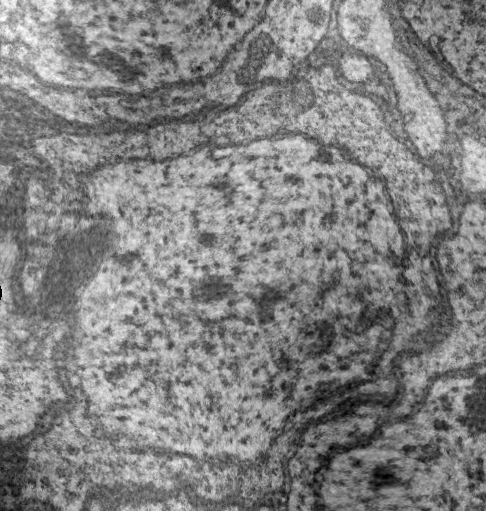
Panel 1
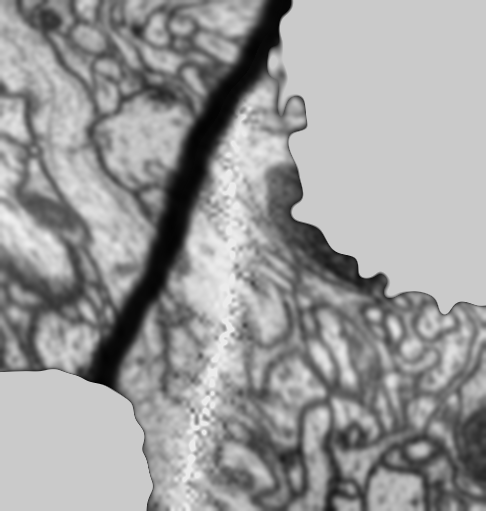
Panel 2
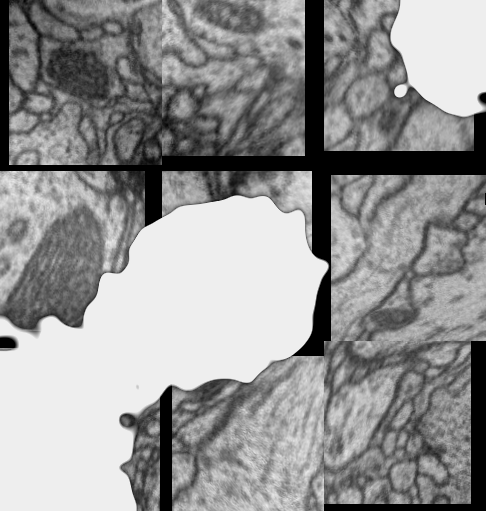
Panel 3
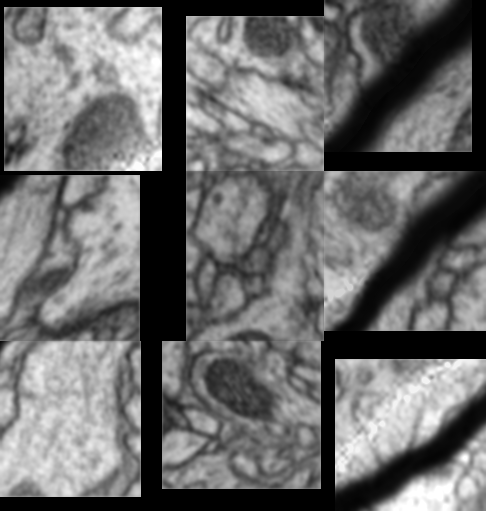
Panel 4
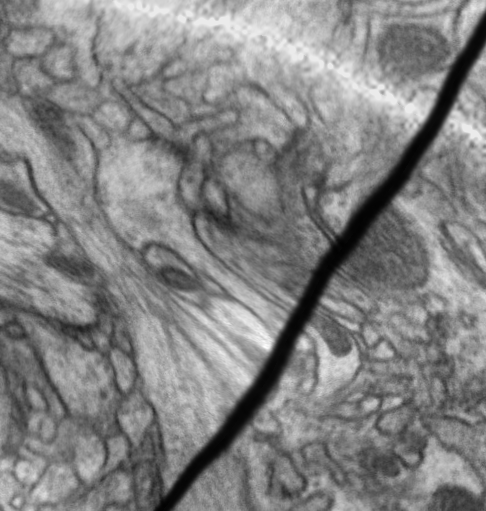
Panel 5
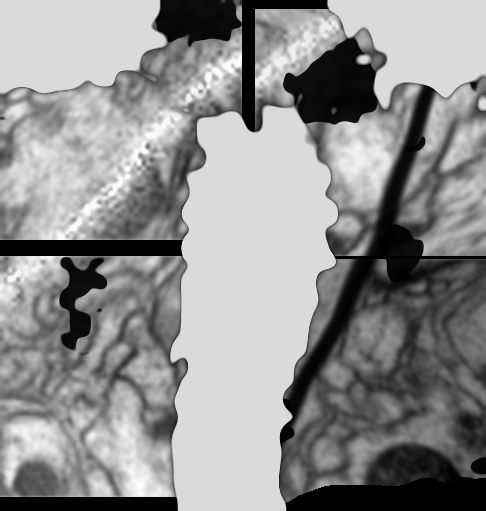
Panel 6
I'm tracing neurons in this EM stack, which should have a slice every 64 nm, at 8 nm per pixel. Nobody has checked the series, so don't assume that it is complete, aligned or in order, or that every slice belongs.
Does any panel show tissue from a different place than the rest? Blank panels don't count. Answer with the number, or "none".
1

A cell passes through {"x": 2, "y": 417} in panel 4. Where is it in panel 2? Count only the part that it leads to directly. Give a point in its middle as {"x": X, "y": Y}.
{"x": 182, "y": 352}

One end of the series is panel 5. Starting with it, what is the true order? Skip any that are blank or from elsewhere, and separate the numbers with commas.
5, 3, 2, 6, 4

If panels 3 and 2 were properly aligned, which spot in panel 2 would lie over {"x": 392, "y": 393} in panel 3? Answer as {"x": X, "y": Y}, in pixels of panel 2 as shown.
{"x": 31, "y": 335}

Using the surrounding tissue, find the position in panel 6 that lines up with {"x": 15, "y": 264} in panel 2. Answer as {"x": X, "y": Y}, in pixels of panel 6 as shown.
{"x": 422, "y": 267}

